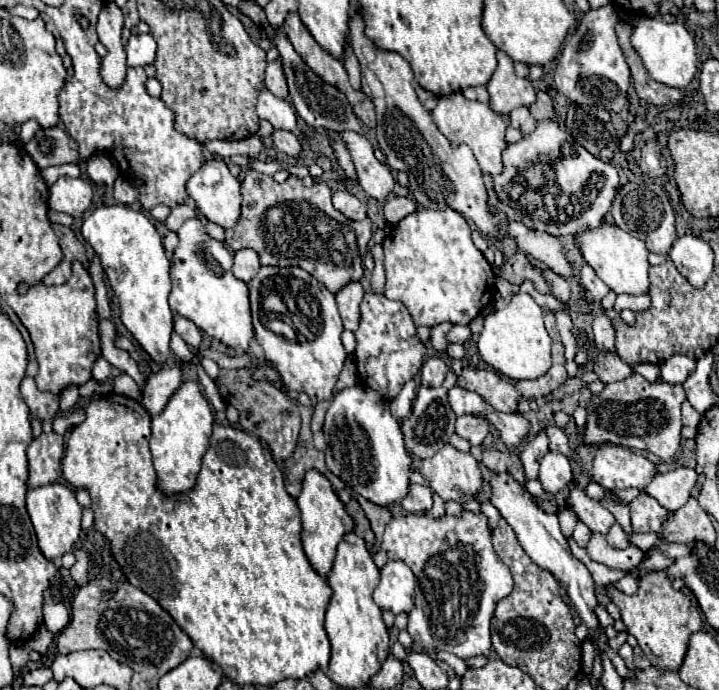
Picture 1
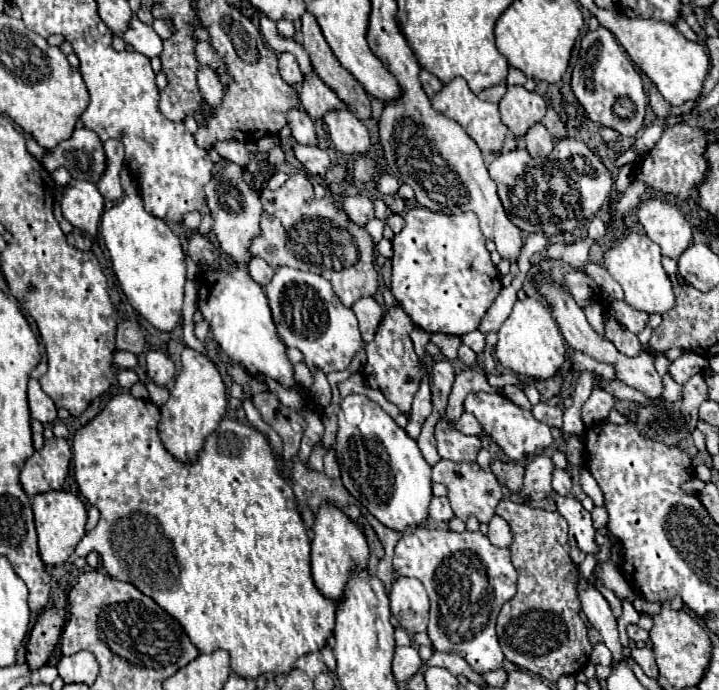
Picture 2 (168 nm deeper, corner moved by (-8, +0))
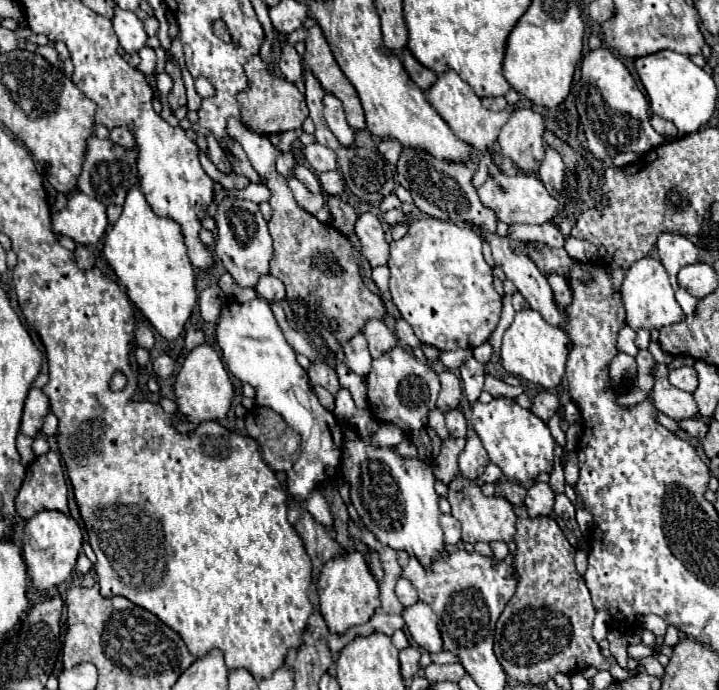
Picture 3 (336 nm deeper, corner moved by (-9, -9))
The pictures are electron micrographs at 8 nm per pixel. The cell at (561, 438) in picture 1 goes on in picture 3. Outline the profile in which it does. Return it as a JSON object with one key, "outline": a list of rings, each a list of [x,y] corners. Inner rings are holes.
{"outline":[[[557,444],[556,449],[554,450],[554,467],[550,473],[549,485],[552,485],[555,494],[562,494],[565,491],[565,477],[564,477],[564,468],[561,464],[560,456],[563,454],[562,447]]]}

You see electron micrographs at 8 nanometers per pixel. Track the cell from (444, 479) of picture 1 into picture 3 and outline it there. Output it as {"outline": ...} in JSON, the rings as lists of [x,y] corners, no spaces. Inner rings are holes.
{"outline":[[[456,477],[450,485],[448,501],[452,505],[452,515],[460,521],[462,525],[462,541],[466,543],[492,543],[492,541],[504,541],[510,543],[514,541],[516,535],[516,513],[514,507],[502,499],[502,497],[486,497],[482,495],[480,487],[474,485],[468,477]]]}

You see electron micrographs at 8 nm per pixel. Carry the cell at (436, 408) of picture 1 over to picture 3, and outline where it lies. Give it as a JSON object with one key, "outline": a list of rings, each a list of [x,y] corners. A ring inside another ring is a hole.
{"outline":[[[478,437],[466,439],[466,447],[464,447],[464,451],[460,453],[458,463],[460,463],[460,473],[462,473],[464,477],[474,479],[474,477],[478,477],[478,475],[484,473],[486,465],[490,463],[490,459],[488,459],[486,449],[484,449],[482,443],[478,441]]]}

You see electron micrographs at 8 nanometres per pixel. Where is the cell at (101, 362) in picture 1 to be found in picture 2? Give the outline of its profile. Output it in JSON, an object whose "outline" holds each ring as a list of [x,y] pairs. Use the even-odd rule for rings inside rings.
{"outline":[[[115,352],[113,356],[113,366],[117,370],[125,370],[125,368],[135,368],[137,366],[137,356],[131,352]]]}

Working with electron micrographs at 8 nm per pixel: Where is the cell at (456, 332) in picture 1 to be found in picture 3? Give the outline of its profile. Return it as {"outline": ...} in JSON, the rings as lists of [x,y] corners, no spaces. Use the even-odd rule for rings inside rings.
{"outline":[[[486,341],[486,343],[482,343],[480,347],[476,347],[472,353],[474,353],[474,359],[478,359],[480,363],[484,363],[484,365],[486,365],[486,363],[490,361],[490,357],[492,357],[494,349],[492,349],[492,345]]]}

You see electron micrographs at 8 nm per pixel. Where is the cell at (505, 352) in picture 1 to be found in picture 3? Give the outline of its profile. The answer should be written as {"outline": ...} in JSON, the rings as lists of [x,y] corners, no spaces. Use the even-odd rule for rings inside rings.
{"outline":[[[528,307],[528,309],[522,309],[516,313],[512,325],[504,333],[502,367],[516,377],[542,385],[544,389],[554,389],[564,379],[568,349],[570,349],[568,333],[562,327],[550,325],[548,321],[544,321],[544,317],[538,311]]]}

